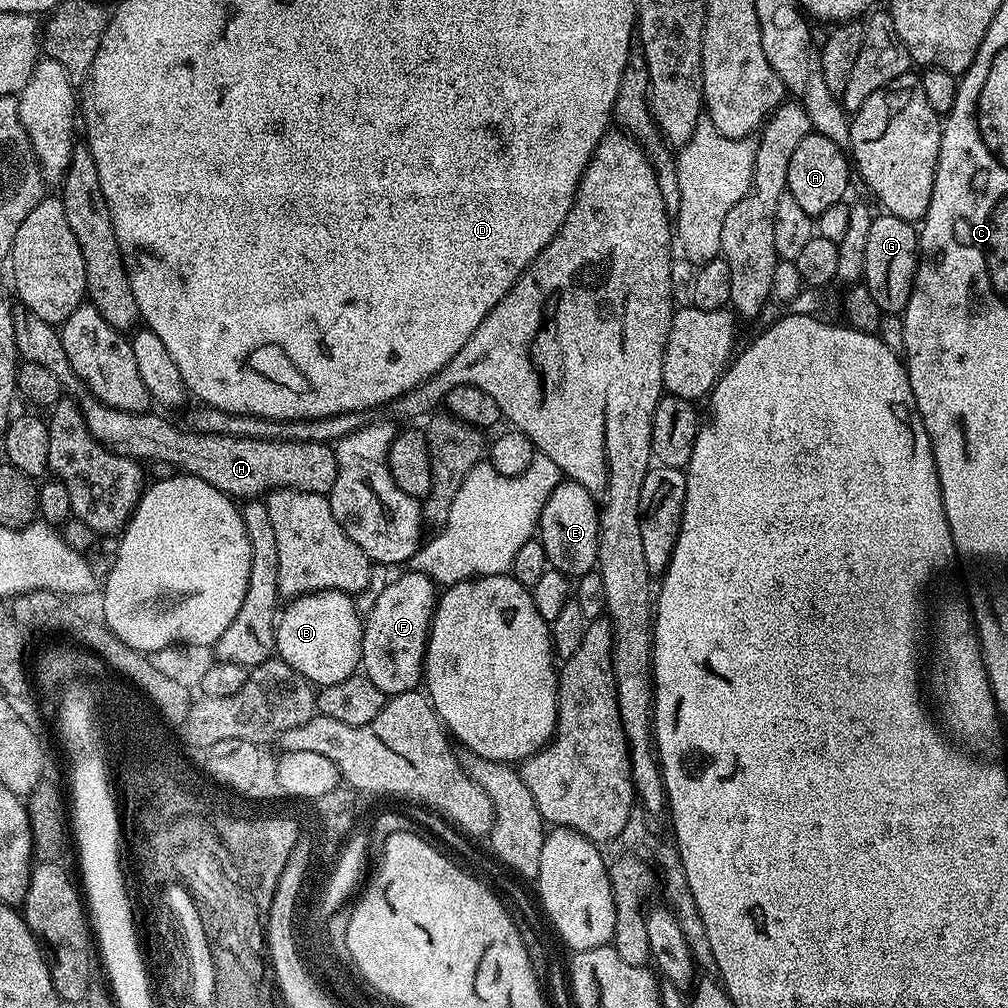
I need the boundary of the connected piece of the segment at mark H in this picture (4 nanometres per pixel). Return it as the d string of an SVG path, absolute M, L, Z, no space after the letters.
M20 310L16 318L16 355L25 364L37 364L50 370L54 378L58 378L61 389L78 405L82 418L90 430L92 437L104 448L109 448L119 456L129 456L131 460L145 462L172 462L177 470L189 476L202 478L202 482L210 482L219 492L225 492L233 498L260 498L278 488L293 488L303 492L319 492L326 494L334 486L334 478L338 478L338 462L336 450L331 443L294 442L293 440L255 440L254 438L234 438L223 436L221 432L197 432L182 429L155 416L155 411L127 412L118 410L97 398L91 390L78 378L74 366L70 366L70 358L66 358L66 349L62 347L62 338L53 325L47 324L30 311Z

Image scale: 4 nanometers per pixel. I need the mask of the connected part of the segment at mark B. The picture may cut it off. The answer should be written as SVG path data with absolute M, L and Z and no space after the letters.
M318 592L289 603L292 605L285 612L283 609L276 621L275 655L285 660L295 672L307 678L309 684L320 688L334 686L334 682L342 682L357 675L362 664L364 622L362 612L356 609L352 600L355 599L347 592Z

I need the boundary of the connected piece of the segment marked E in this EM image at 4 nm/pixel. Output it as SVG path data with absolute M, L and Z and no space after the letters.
M567 478L561 479L560 484L554 486L550 498L546 498L546 506L542 506L538 538L546 550L549 565L557 568L563 576L579 578L597 567L600 512L586 486Z

